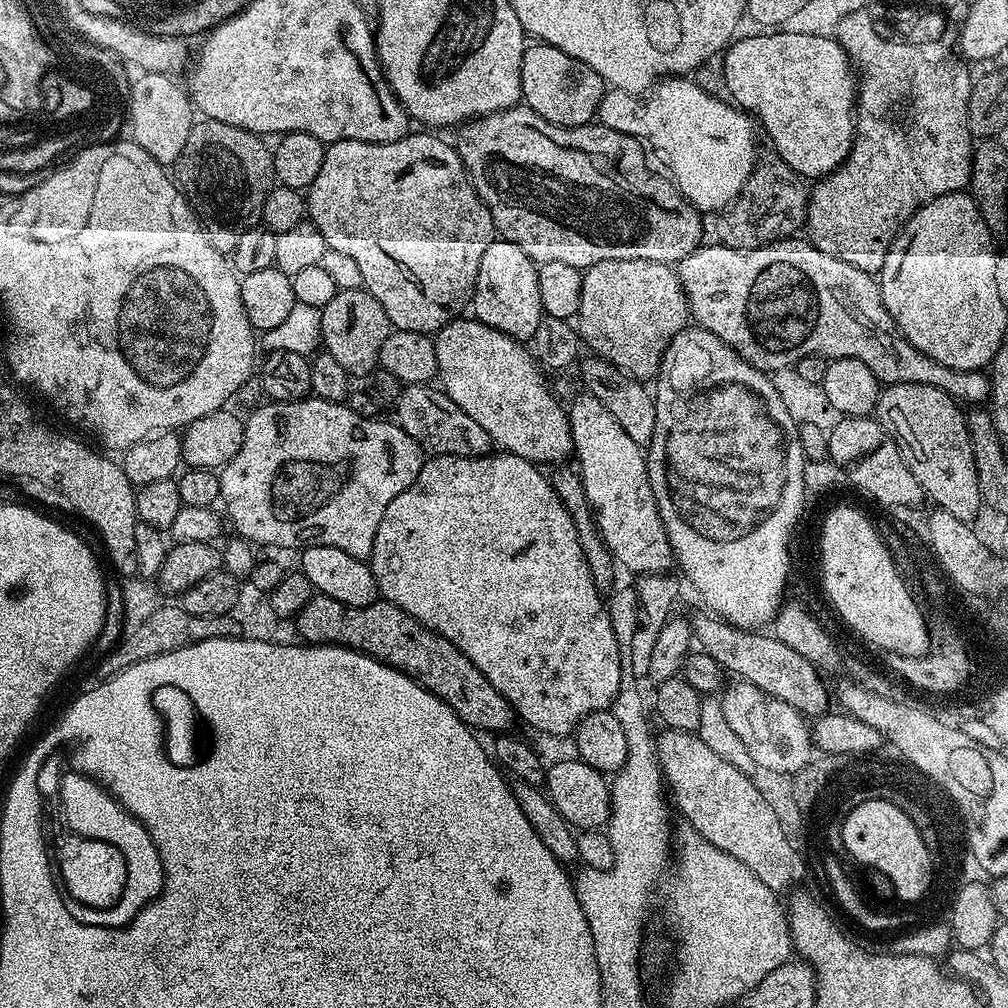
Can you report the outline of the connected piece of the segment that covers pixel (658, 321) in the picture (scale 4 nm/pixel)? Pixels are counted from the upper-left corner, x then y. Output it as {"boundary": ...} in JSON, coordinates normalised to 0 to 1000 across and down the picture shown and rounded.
{"boundary":[[[606,258],[605,260],[593,260],[589,264],[578,267],[577,276],[577,300],[573,300],[573,312],[569,315],[573,322],[573,328],[578,341],[586,352],[595,353],[601,359],[605,359],[611,365],[618,367],[622,373],[626,373],[636,379],[643,379],[654,370],[655,360],[659,354],[660,347],[663,346],[663,340],[684,324],[685,311],[683,309],[683,297],[681,292],[675,286],[675,277],[671,274],[671,268],[668,263],[654,262],[653,260],[641,260],[640,258]]]}

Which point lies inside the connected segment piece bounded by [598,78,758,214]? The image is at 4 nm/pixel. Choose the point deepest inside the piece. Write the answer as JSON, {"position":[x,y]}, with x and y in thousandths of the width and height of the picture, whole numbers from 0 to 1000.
{"position":[704,145]}

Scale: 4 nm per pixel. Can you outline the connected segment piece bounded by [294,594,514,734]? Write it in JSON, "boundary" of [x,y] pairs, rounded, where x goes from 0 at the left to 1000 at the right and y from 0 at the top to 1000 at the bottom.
{"boundary":[[[311,589],[308,597],[292,612],[294,630],[304,639],[334,639],[340,643],[350,643],[380,659],[386,659],[391,665],[403,669],[408,675],[414,675],[420,683],[427,685],[459,718],[473,727],[488,726],[500,728],[510,715],[507,700],[482,677],[478,665],[454,645],[442,633],[431,625],[419,621],[403,605],[391,601],[386,595],[374,594],[373,598],[356,603],[343,601],[326,591]]]}

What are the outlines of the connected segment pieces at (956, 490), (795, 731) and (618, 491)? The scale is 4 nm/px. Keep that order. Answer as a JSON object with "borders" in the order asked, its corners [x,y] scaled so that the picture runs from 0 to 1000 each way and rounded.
{"borders":[[[[883,381],[874,388],[868,412],[899,449],[903,470],[918,493],[938,510],[964,518],[974,507],[974,497],[958,413],[952,408],[946,394],[922,381]]],[[[731,674],[728,678],[723,678],[717,686],[714,699],[724,724],[735,733],[747,759],[753,765],[791,767],[808,748],[799,711],[780,696],[762,689],[739,674]]],[[[577,389],[564,400],[567,441],[582,496],[600,541],[610,557],[630,569],[654,569],[669,560],[667,543],[653,510],[652,499],[644,482],[643,459],[638,443],[626,438],[601,403]]]]}

